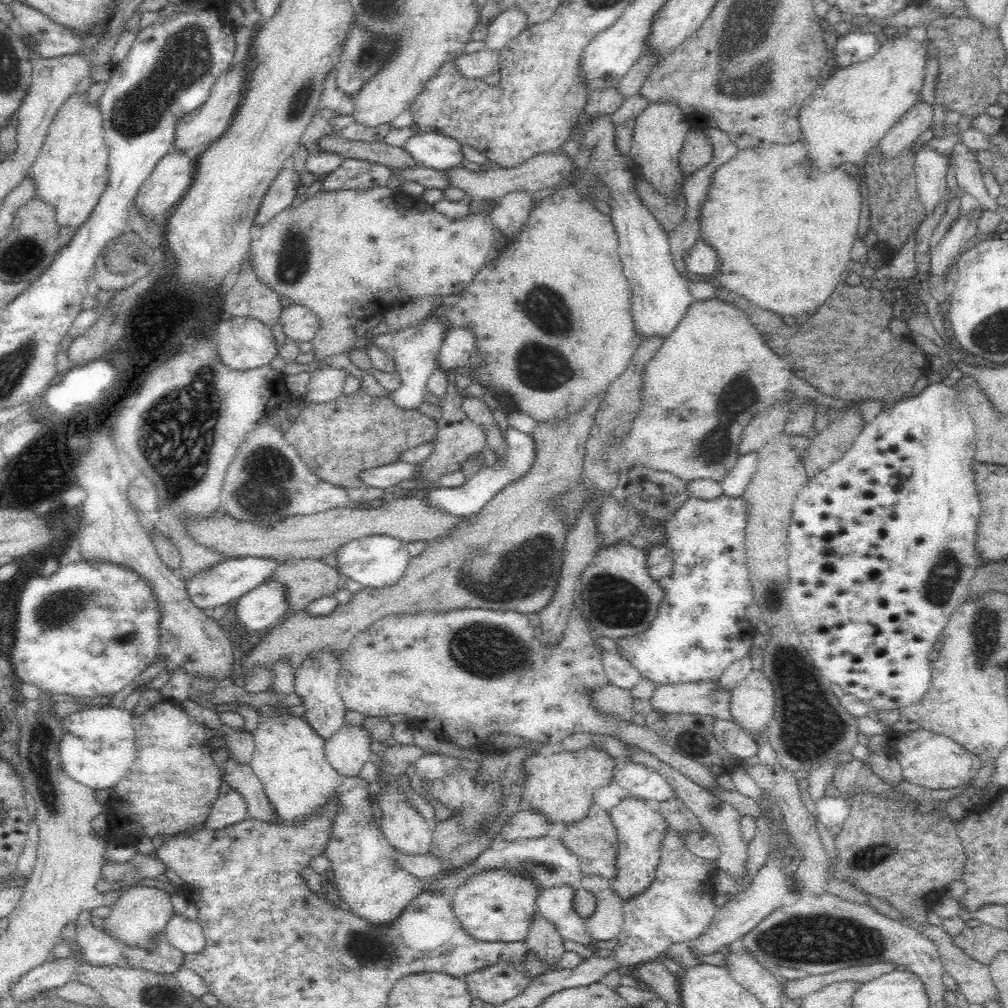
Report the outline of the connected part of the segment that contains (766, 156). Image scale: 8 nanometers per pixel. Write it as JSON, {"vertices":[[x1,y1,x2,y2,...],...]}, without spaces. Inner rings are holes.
{"vertices":[[801,139,792,144,769,143,754,148,745,148,738,151,726,164,722,164,712,178,712,186,708,192,708,200,702,204,702,212,700,212,700,233,698,237,715,252,717,252,717,261,714,272,712,272,712,282,715,286,723,286,730,292,735,292,738,297,746,299,757,305,762,310,770,311,783,316,800,316,806,315,811,311,816,312,835,292,839,281,842,279,842,272,847,270,851,261,850,250,857,239,859,218,862,205,862,196,859,192,859,180,852,177,841,169,824,172,812,165,807,155,807,142]]}

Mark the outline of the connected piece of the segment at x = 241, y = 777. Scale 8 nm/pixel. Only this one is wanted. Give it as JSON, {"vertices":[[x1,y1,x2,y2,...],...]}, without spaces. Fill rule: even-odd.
{"vertices":[[230,754,226,759,224,770,226,773,224,781,228,787,232,787,243,796,248,817,271,823,277,814,264,793,261,781,254,775,252,767,236,762]]}

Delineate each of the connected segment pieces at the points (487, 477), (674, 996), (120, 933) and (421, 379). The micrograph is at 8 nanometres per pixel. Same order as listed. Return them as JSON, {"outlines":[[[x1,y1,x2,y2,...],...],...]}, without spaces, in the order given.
{"outlines":[[[508,427,505,434,507,441,507,452,498,458,496,463,487,467,483,466,481,470,467,479,464,484,457,487,436,487,430,488,427,496,420,496,425,503,432,508,439,508,443,512,453,514,454,516,469,516,476,514,494,495,502,490,503,486,517,481,521,476,530,470,533,463,536,448,532,437,529,434,522,433,514,427]],[[660,959,639,963,632,971,635,977,666,1003,681,1006,680,974,672,975]],[[132,884,131,887,128,885,112,906,110,915,105,918,103,931,120,944,150,948,152,946,150,939,156,934,163,933,164,928,169,924,169,918,174,914,170,897,170,894,157,887,141,884]],[[430,315,424,320,418,319,408,328,389,329,388,333,380,334,372,340,379,349,393,358,395,370,401,378,401,385,398,390,389,391,388,396,402,410,419,410,420,404,425,400,426,382,434,372,434,362,447,335,446,327,438,321,440,317,442,316]]]}

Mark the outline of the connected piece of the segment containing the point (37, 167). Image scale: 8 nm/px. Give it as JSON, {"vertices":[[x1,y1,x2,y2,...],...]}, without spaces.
{"vertices":[[74,92,62,103,31,168,36,198,55,207,56,223,60,228,82,228,110,182,102,111,98,103,90,105,85,100,84,93]]}

